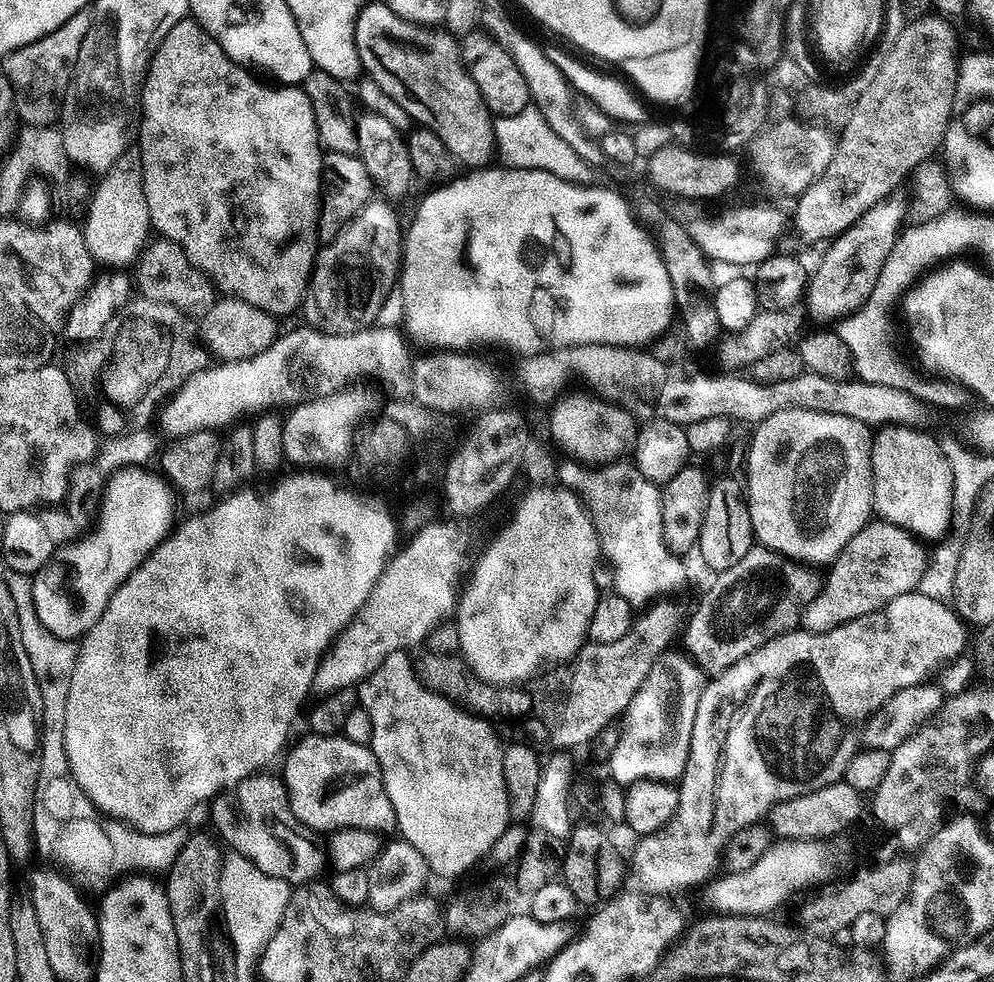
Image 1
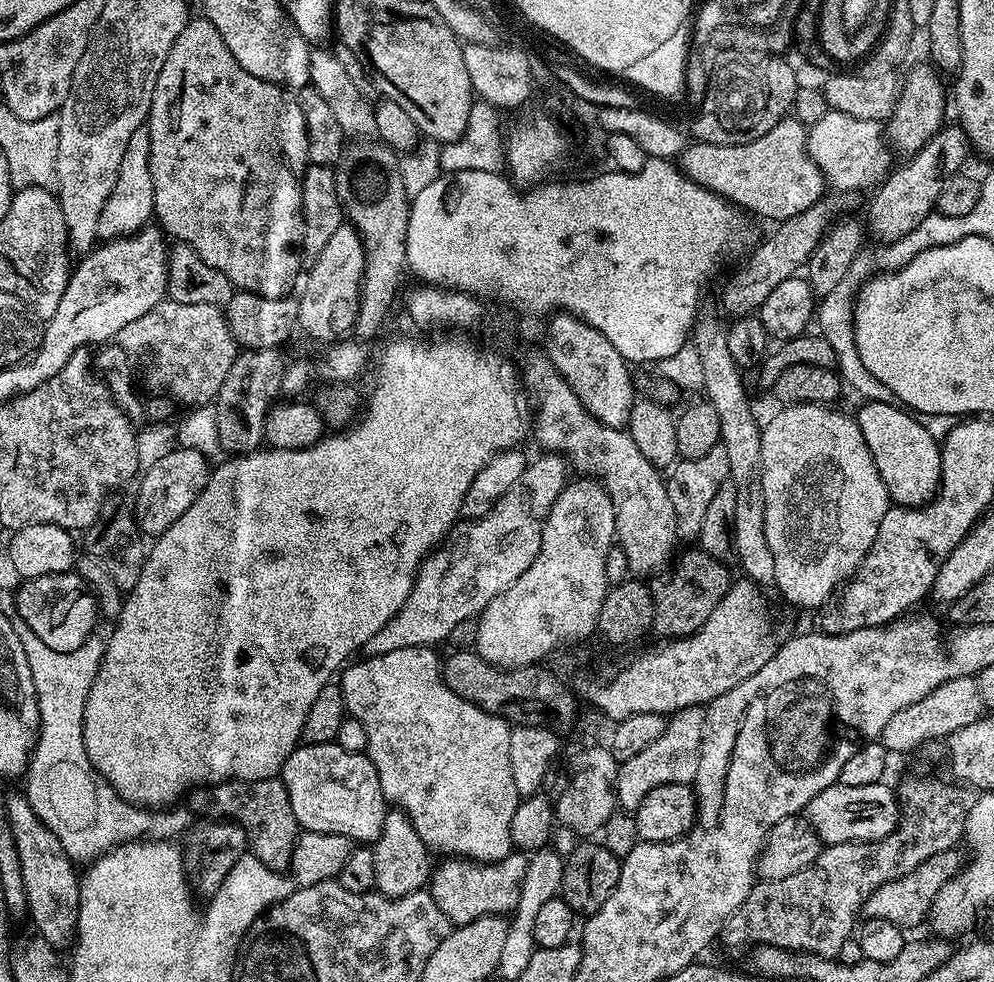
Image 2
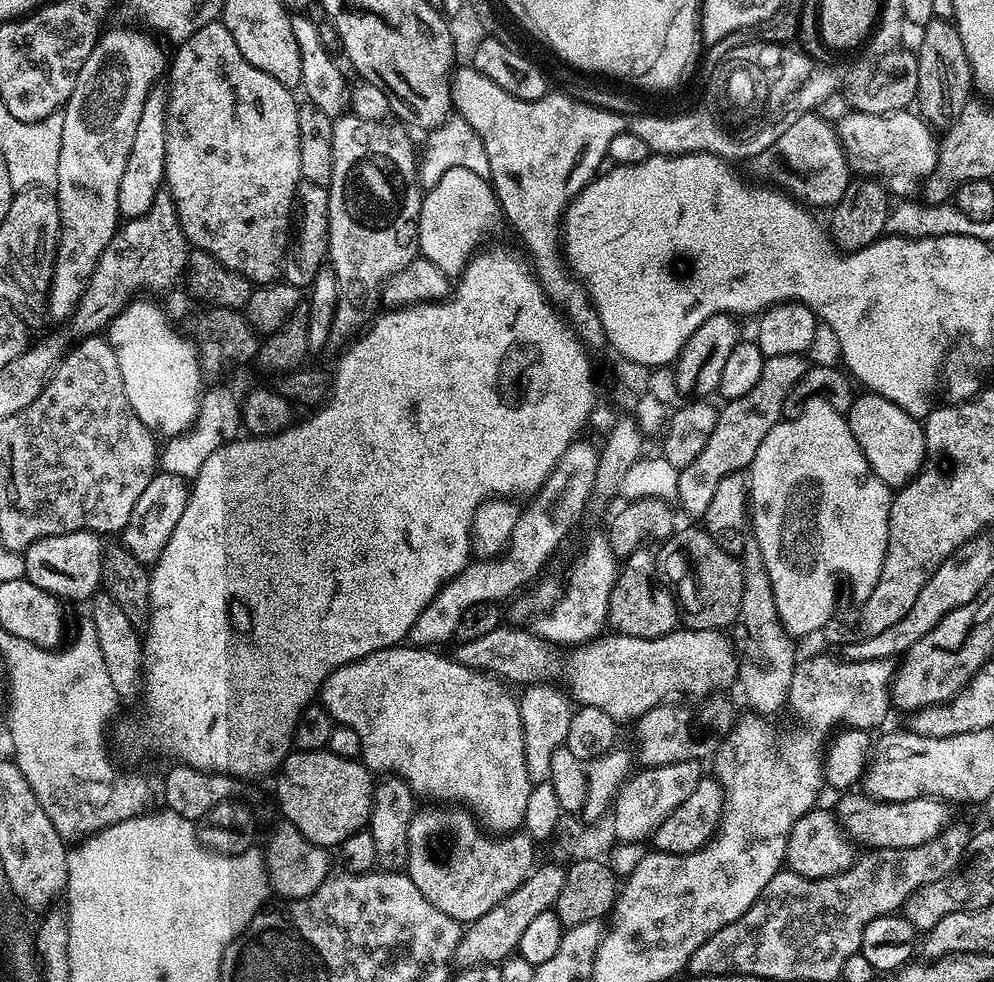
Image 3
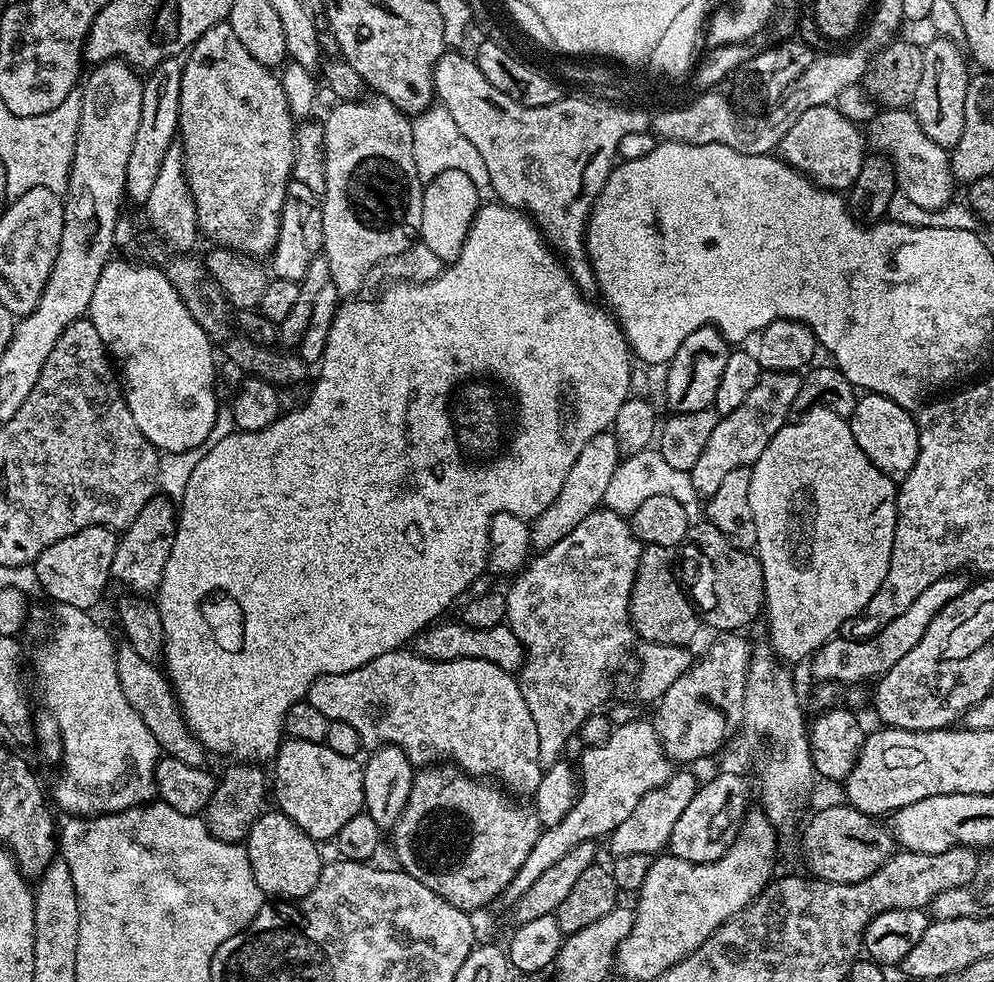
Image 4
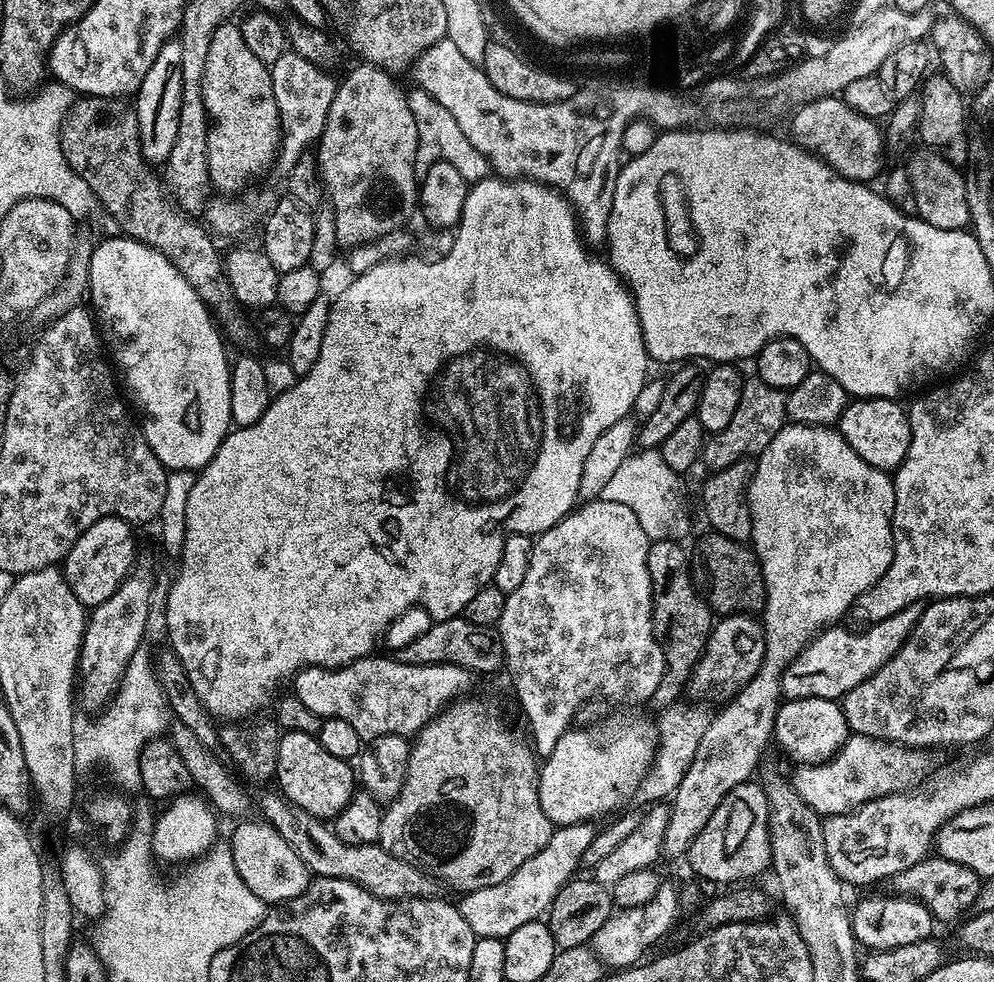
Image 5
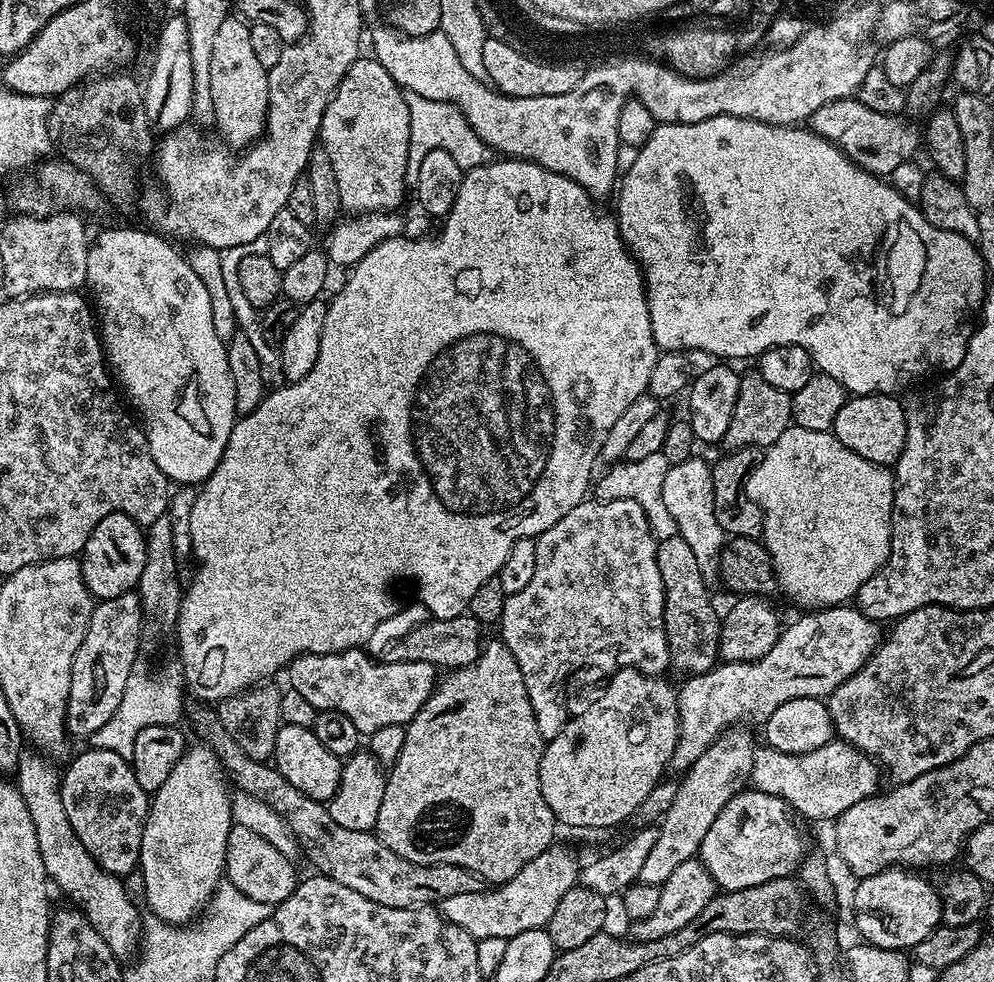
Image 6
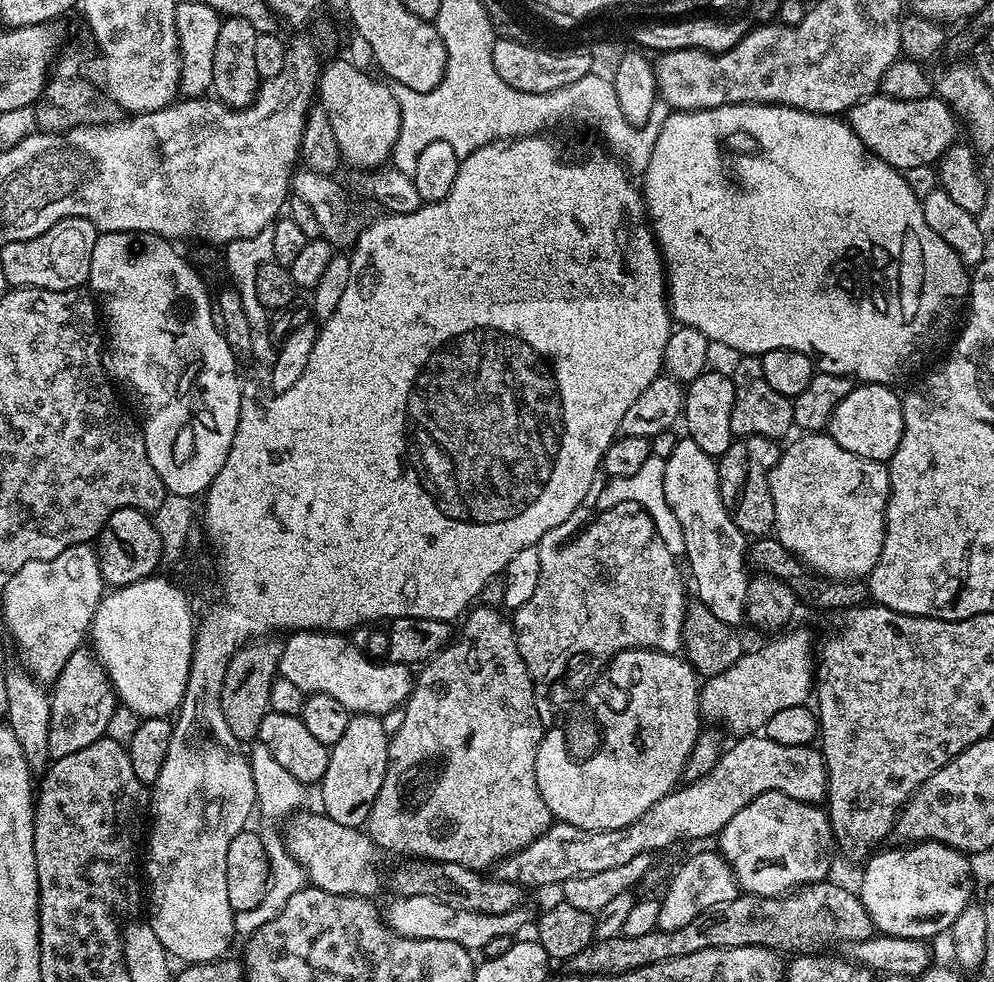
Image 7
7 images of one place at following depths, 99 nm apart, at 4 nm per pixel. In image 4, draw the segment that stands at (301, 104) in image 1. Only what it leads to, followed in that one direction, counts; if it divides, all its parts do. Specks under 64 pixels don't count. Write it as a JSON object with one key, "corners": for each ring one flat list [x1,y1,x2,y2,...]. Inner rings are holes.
{"corners":[[227,22,210,26,210,30,206,30,206,34,202,34,202,38,198,38,192,43,182,60,180,126,178,129,178,143,184,149,184,173,188,179,190,194,194,198,194,206,198,214,198,228,203,235,205,232,219,247,241,252,244,256,264,258,271,253,272,249,276,247,282,206,286,198,288,182,292,179,295,137,294,117,286,102,286,94,280,85,279,75,273,69,262,66,262,62,258,62,254,58,254,54,250,54,250,50,246,50,246,46,242,46,242,42,238,42,238,37,235,36,234,30]]}

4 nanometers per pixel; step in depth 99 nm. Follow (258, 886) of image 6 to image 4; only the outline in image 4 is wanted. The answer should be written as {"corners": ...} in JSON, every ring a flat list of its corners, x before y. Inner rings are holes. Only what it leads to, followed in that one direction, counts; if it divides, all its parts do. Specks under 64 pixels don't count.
{"corners":[[261,812,254,826,250,826,246,847,250,870,254,870,254,880,264,891,265,897,300,900,303,896,308,896,310,890,314,890,314,886,318,886,322,867,321,845,308,837,284,812]]}

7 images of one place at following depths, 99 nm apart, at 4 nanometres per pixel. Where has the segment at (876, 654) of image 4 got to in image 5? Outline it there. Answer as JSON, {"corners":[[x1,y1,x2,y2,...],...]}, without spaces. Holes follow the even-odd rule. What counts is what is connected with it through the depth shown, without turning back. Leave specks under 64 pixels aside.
{"corners":[[923,603,911,604,898,614,890,614,890,618,882,618,882,622,871,625,867,630,847,632,844,626,829,626,809,642,801,650,798,658,790,662,780,683,783,695,790,700,802,698,826,698,839,701,866,678,873,676,898,650,908,641,908,635,914,630,918,618,924,612]]}

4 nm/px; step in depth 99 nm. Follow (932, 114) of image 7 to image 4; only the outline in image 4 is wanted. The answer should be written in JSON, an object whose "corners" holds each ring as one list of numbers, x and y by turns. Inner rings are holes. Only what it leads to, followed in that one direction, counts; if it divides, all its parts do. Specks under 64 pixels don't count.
{"corners":[[823,104,814,106,814,110,806,110,806,114,802,114,802,118,798,118,790,130,786,130,782,159,819,188,844,194,852,187,865,164,864,148,866,149,866,136,858,124,844,118,833,105]]}

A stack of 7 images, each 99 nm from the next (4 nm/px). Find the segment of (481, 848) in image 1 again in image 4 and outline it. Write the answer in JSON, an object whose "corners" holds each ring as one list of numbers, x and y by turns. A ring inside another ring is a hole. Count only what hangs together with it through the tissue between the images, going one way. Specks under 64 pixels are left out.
{"corners":[[397,650,366,662,366,666,358,666,358,670,318,678,310,686,306,699,310,706,322,710,328,720,350,722,358,730,365,749,392,744,404,751,413,766,448,761,473,778,491,778,505,793,516,798,535,797,538,782,544,777,538,758,538,729,534,727,526,698,522,698,519,679,502,670,502,666,494,666,494,662,478,658,427,660,415,651]]}

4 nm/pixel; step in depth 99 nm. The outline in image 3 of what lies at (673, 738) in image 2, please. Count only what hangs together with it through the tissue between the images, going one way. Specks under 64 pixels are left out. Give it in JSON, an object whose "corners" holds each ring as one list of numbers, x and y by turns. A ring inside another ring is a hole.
{"corners":[[682,760,673,764,663,764,657,768,641,767,621,783,616,799,611,807,615,817,615,835,617,841,626,844,644,842,651,837,657,827,686,800,702,779,701,765,695,760]]}

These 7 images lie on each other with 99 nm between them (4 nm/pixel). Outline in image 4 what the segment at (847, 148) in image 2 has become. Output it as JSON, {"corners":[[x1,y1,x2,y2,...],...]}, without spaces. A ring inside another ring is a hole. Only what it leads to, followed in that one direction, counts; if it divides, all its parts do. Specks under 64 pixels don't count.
{"corners":[[889,108,877,111,866,124,866,140,877,153,891,161,896,186,902,195,910,198,923,211,938,211,954,200,952,195,952,162,949,153,938,142,926,138,926,130,918,126,916,113,908,108]]}

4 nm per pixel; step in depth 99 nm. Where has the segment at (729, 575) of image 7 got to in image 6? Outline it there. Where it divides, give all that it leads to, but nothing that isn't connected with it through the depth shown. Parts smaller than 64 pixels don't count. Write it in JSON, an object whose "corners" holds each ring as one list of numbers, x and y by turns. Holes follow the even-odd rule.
{"corners":[[693,458,671,465,666,482,662,482,662,502,666,502,666,510,670,510,670,518,674,518,677,533,686,538,690,550,694,550,702,578,705,582,715,581,720,570,720,551,725,546,726,534,722,526,718,526,718,518,714,518,714,482,709,461]]}

